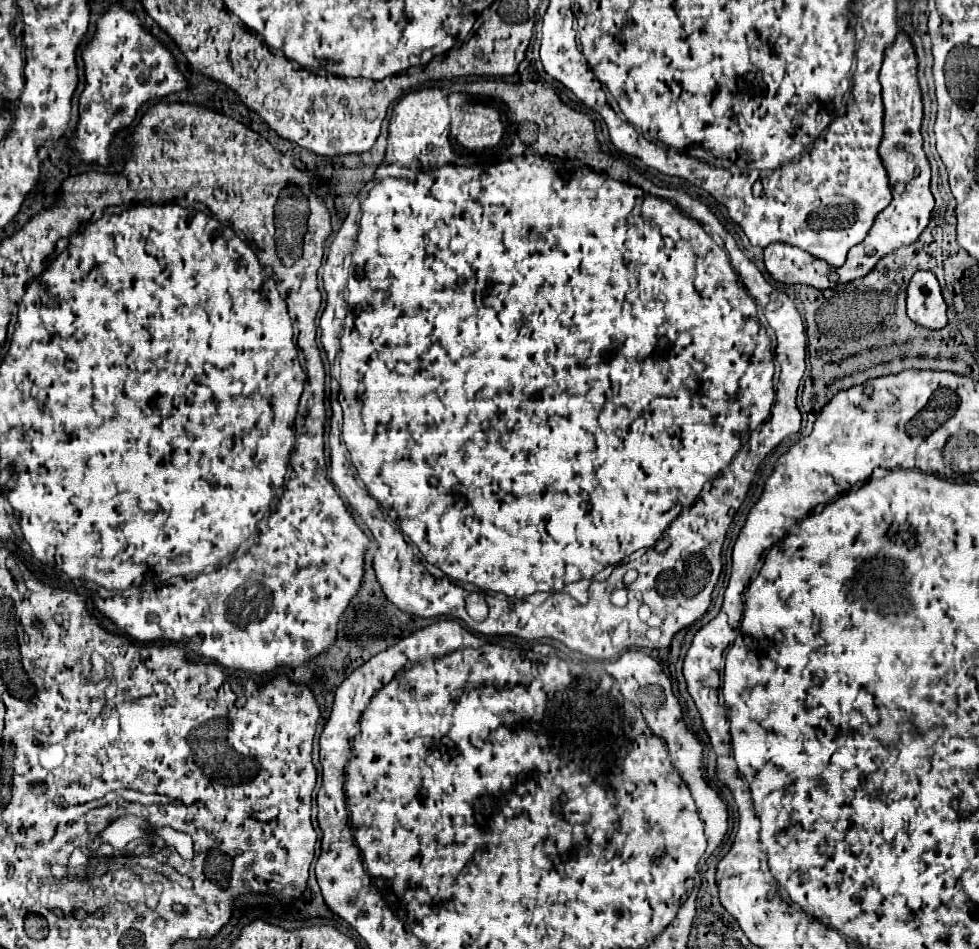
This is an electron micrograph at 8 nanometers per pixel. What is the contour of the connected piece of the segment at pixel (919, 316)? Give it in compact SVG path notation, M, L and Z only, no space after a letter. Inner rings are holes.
M917 272L909 282L907 316L925 328L939 330L947 326L947 304L933 272Z

